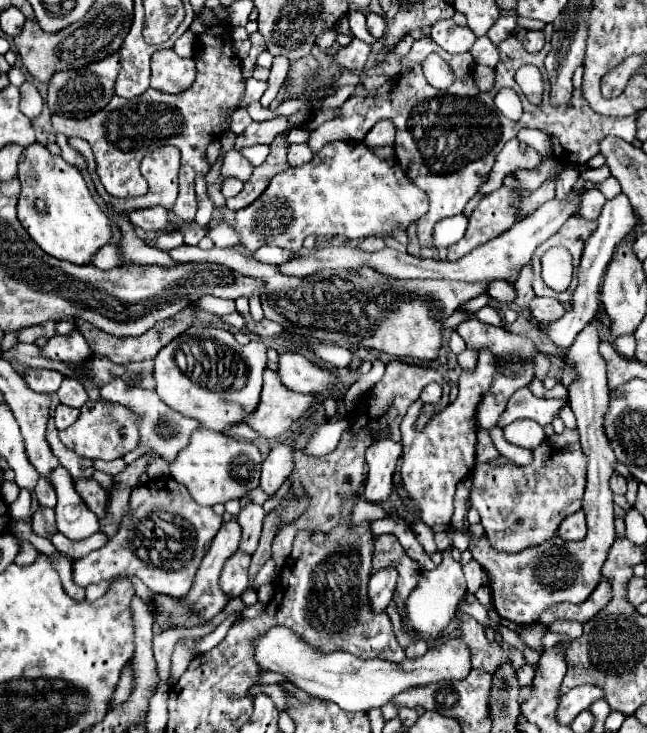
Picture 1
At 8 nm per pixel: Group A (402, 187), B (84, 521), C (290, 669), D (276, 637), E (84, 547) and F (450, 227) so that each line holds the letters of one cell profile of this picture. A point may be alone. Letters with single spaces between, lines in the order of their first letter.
A
B
C D
E
F

